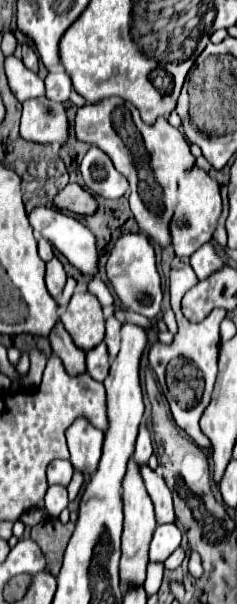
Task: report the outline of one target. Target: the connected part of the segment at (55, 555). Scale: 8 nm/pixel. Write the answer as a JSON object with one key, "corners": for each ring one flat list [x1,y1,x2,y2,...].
{"corners":[[46,509,42,515,42,521,32,527,32,539,36,539,36,543,40,543,44,555,46,555,46,573,50,573,50,575,60,573,64,551,72,537,72,531,74,531,74,523,62,525,60,519,50,517]]}

